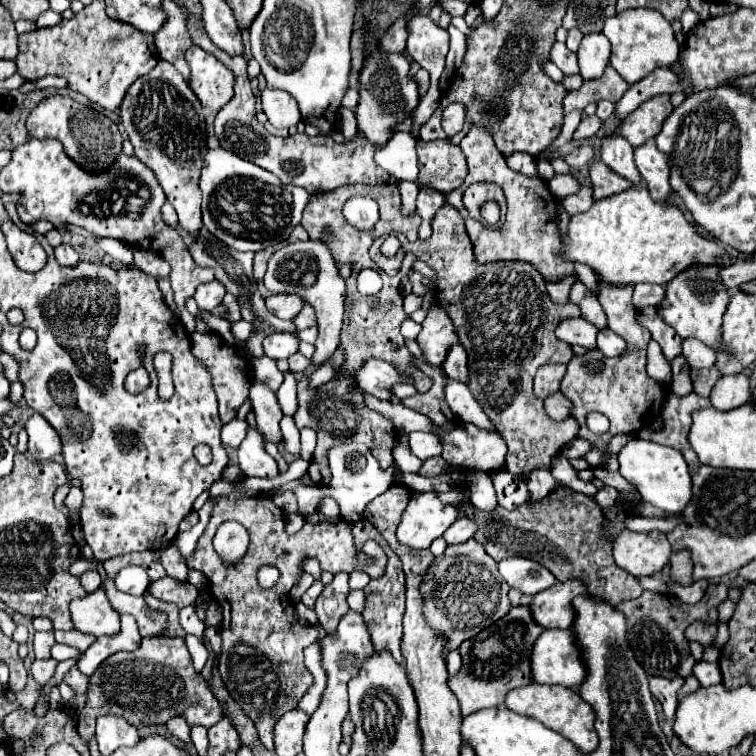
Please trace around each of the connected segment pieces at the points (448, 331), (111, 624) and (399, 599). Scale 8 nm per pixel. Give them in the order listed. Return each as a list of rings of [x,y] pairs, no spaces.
[[[432,305],[428,309],[428,315],[422,321],[422,331],[418,333],[416,341],[428,365],[440,365],[446,355],[446,347],[450,347],[450,343],[458,343],[458,335],[454,335],[450,317],[442,307]]]
[[[98,589],[70,603],[74,629],[86,635],[116,635],[120,633],[120,615],[112,609],[104,591]]]
[[[390,545],[384,547],[386,555],[388,555],[388,567],[386,567],[386,575],[382,575],[380,579],[372,579],[364,593],[366,593],[366,607],[362,611],[364,621],[368,625],[372,643],[374,643],[374,651],[390,651],[392,657],[398,663],[404,663],[404,657],[400,653],[400,639],[402,639],[402,617],[404,617],[404,571],[402,571],[402,563],[400,559],[394,555],[394,551],[390,549]]]

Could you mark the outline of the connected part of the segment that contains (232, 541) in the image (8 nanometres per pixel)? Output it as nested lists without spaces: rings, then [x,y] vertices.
[[[226,521],[218,527],[214,537],[214,549],[224,557],[226,563],[236,563],[249,545],[249,534],[238,522]]]

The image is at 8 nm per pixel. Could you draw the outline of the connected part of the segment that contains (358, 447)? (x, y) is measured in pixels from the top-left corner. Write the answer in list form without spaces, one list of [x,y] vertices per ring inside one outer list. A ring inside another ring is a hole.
[[[340,443],[330,447],[326,453],[330,459],[330,471],[332,471],[332,481],[328,487],[320,487],[320,497],[332,497],[340,505],[340,515],[348,523],[356,523],[362,519],[366,503],[370,503],[374,497],[382,495],[388,491],[392,479],[394,479],[394,467],[390,469],[380,469],[376,459],[372,457],[370,449],[362,443]]]

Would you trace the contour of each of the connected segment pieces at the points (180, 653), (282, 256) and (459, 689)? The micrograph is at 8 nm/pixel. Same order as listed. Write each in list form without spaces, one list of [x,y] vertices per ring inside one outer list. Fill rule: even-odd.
[[[146,637],[132,653],[114,653],[90,677],[86,705],[78,717],[78,731],[84,741],[95,735],[98,715],[124,717],[134,727],[164,725],[170,717],[182,715],[190,727],[212,727],[224,715],[204,677],[194,669],[192,657],[180,637]]]
[[[296,241],[286,245],[284,249],[270,257],[268,271],[264,275],[264,285],[272,293],[296,293],[314,307],[318,317],[318,339],[314,343],[316,351],[312,355],[312,363],[320,367],[326,361],[330,361],[340,345],[346,283],[338,275],[338,267],[328,247],[322,241]]]
[[[512,607],[510,613],[502,617],[498,623],[494,623],[486,631],[480,631],[474,639],[468,639],[460,645],[458,651],[462,655],[462,667],[456,677],[448,679],[448,687],[460,703],[462,717],[468,717],[478,709],[500,707],[510,689],[524,687],[532,681],[530,653],[534,641],[542,631],[544,629],[538,627],[538,623],[534,623],[530,609]]]

